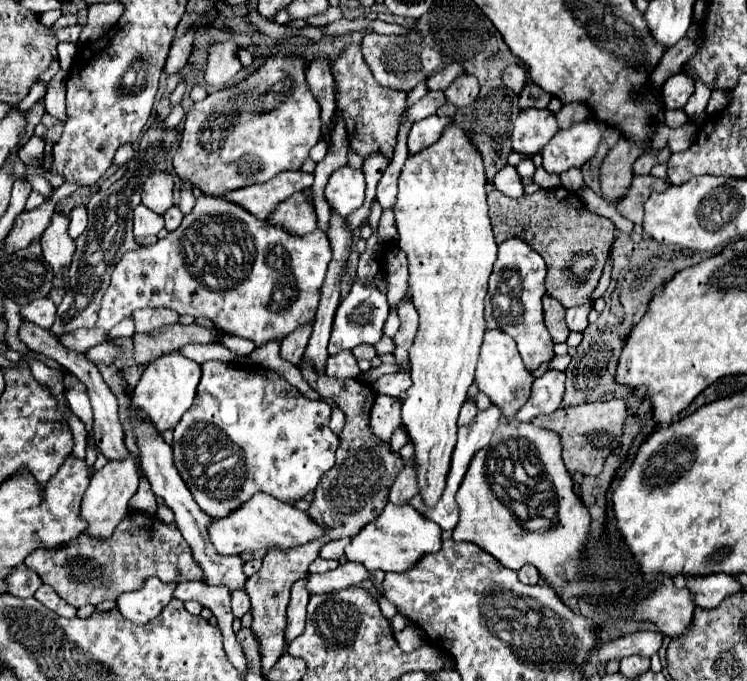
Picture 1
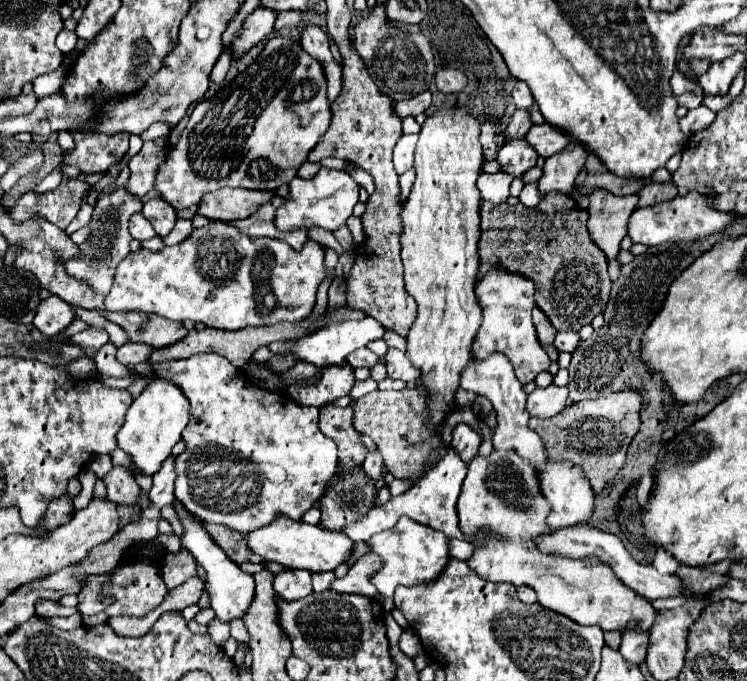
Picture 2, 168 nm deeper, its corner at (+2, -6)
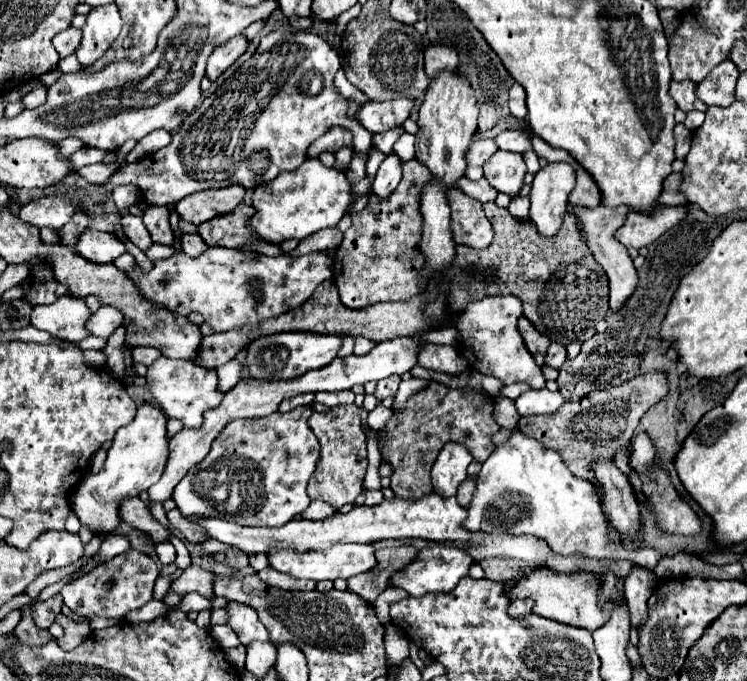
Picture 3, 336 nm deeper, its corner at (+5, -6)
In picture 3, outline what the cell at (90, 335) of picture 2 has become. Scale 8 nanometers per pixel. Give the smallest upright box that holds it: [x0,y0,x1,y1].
[87,305,123,339]

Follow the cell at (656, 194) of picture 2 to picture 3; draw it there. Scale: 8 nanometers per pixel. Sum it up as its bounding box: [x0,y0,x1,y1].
[659,173,689,205]

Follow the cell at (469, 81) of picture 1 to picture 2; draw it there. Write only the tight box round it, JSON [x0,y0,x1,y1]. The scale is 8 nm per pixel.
[436,69,468,95]

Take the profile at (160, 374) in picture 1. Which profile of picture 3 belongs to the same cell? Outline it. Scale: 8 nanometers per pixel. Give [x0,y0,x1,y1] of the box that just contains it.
[71,405,169,535]

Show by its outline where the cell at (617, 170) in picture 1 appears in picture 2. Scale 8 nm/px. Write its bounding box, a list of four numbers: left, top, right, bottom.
[588,189,638,261]

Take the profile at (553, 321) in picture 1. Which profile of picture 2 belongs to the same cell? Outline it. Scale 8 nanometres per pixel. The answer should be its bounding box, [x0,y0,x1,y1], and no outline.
[532,307,558,361]

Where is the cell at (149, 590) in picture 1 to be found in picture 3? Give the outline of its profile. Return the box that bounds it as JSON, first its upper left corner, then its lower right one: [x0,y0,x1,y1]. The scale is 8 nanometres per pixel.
[61,549,157,619]

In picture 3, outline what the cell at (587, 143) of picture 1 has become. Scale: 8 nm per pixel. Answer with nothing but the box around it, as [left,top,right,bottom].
[531,163,575,237]

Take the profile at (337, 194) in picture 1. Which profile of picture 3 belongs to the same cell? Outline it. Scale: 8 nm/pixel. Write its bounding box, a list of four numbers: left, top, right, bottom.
[247,159,351,245]

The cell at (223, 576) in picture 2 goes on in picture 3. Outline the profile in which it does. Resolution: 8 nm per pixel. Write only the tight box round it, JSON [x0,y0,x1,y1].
[227,603,269,645]

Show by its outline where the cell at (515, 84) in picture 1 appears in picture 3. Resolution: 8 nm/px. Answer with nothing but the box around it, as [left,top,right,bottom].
[508,83,527,119]

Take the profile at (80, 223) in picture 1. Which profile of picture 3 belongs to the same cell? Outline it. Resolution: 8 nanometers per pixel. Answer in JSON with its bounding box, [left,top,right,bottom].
[77,231,127,263]

